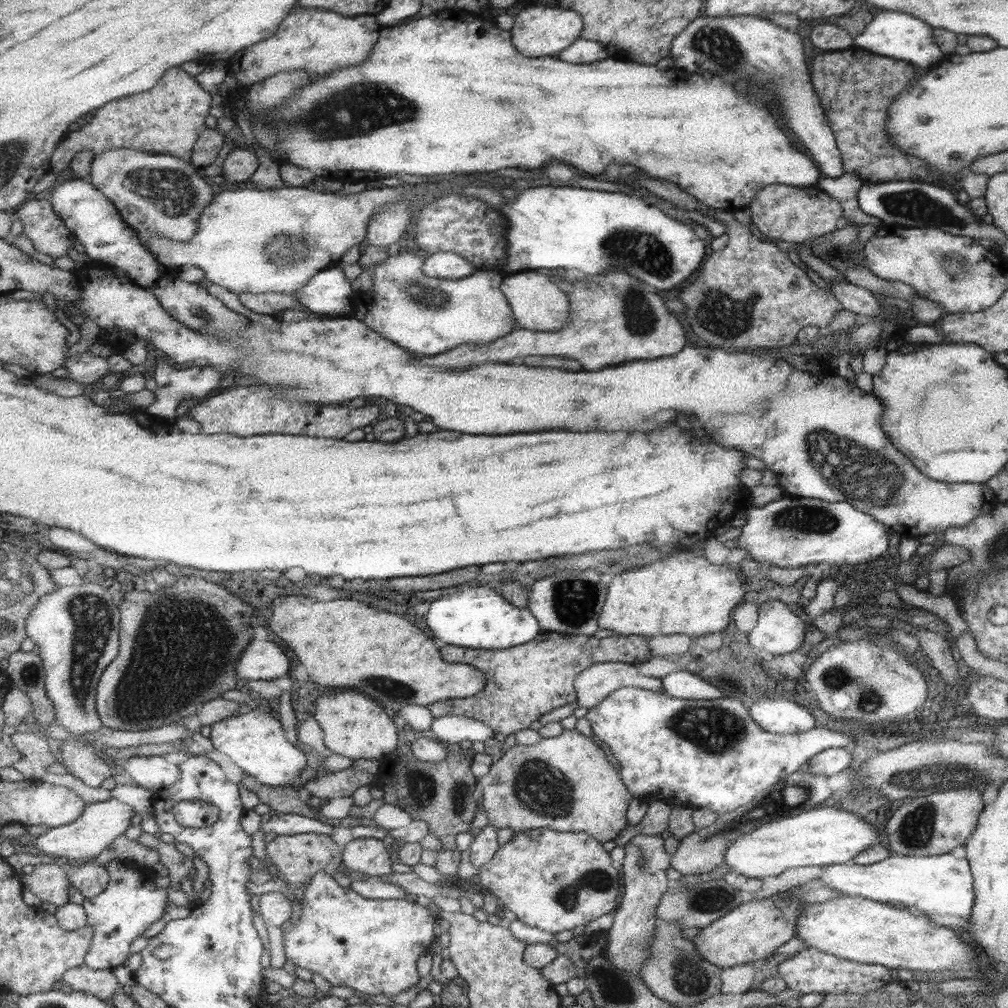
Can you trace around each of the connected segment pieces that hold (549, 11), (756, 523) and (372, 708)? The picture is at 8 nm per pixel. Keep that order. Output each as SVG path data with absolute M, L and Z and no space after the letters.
M519 6L517 15L512 19L511 43L517 44L517 52L521 52L523 56L535 56L536 58L557 56L579 39L579 32L583 28L583 22L577 12L563 10L561 7Z
M788 496L759 508L749 504L741 513L745 514L745 524L740 528L735 547L745 550L751 560L770 566L801 568L807 564L820 564L826 568L863 564L877 559L887 548L885 526L847 501L827 503Z
M339 692L323 696L315 701L314 717L325 731L326 747L334 754L343 755L352 761L378 760L396 752L400 743L400 727L393 722L383 706L359 692Z

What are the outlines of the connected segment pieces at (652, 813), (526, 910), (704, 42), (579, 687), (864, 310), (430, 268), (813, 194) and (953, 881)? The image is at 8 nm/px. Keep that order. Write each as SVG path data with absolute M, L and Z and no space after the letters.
M655 798L647 803L647 810L643 814L639 824L626 826L625 832L621 832L619 842L613 839L616 846L624 846L636 834L660 835L667 831L667 822L669 822L669 812L671 812L673 803L670 801Z
M551 829L514 831L513 838L498 847L495 858L478 868L476 874L484 891L491 891L499 905L511 910L523 924L555 934L562 930L581 929L590 920L599 918L615 908L621 878L611 866L609 854L599 841L584 832L559 832Z
M699 16L685 27L681 36L672 40L668 57L675 60L675 68L683 68L689 74L709 70L726 81L747 76L755 80L755 84L763 88L767 86L773 90L773 96L779 98L779 116L783 118L785 126L816 161L822 176L837 178L844 173L843 158L820 99L812 87L811 75L807 73L803 61L801 39L796 32L753 16Z
M620 662L595 663L575 678L576 703L581 708L596 707L607 695L623 687L649 689L663 693L661 679L641 676L632 664Z
M828 282L831 285L829 292L836 296L836 299L842 304L842 308L855 312L859 319L869 316L878 316L882 312L877 298L873 296L871 291L844 282Z
M440 252L427 256L423 269L427 276L445 280L461 280L477 271L471 262L455 252Z
M779 184L768 185L757 192L748 205L750 220L765 238L799 244L809 242L835 229L835 221L842 216L842 208L834 198L818 186L793 187Z
M951 853L919 858L891 856L869 866L857 866L852 862L849 864L823 866L817 879L841 895L863 897L883 904L901 902L903 907L914 906L921 912L929 912L935 908L937 914L951 914L959 918L971 916L975 892L971 866L965 857L955 858Z

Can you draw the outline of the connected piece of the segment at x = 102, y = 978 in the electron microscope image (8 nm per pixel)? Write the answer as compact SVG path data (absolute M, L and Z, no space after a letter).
M86 965L71 968L64 975L64 982L73 991L92 993L106 1002L110 1002L121 989L119 980L115 978L111 969L92 970Z

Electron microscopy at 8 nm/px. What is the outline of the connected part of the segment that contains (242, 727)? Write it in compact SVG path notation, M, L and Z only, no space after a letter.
M254 706L245 713L216 722L209 736L215 749L227 755L244 773L257 777L271 786L297 785L297 778L305 766L311 765L308 756L287 740L279 718Z

